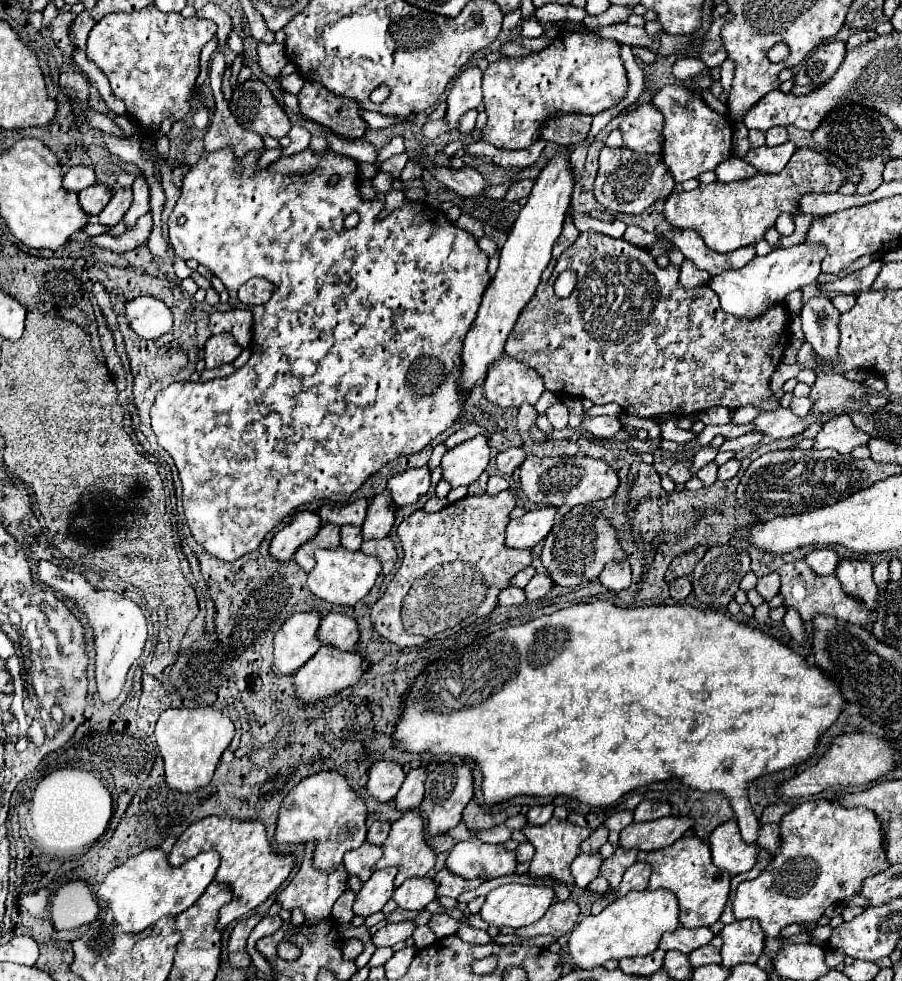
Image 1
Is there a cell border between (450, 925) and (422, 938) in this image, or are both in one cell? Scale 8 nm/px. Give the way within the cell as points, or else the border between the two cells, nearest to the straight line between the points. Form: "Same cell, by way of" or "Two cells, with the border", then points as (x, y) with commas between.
Two cells, with the border (428, 925), (429, 928), (437, 935), (438, 939)

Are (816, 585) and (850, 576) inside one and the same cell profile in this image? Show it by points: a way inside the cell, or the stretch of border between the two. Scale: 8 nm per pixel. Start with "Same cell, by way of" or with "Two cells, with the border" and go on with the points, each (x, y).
Two cells, with the border (835, 573), (835, 576), (841, 581), (843, 590), (848, 595), (855, 597), (856, 601), (863, 602), (868, 609), (874, 609)

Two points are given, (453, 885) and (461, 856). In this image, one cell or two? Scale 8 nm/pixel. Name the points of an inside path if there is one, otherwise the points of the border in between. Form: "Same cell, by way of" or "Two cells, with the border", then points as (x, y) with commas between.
Two cells, with the border (446, 867), (451, 872), (454, 872), (455, 874), (458, 874), (459, 876), (466, 878), (467, 880), (478, 877), (486, 877), (487, 880)

